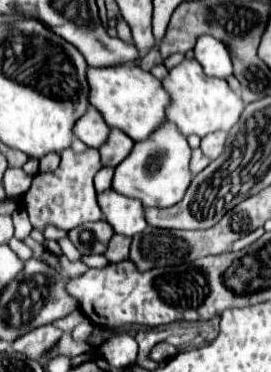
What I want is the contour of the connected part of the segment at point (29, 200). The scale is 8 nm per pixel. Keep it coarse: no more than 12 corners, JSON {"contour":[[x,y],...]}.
{"contour":[[61,152],[23,206],[31,224],[65,232],[101,220],[99,152]]}

